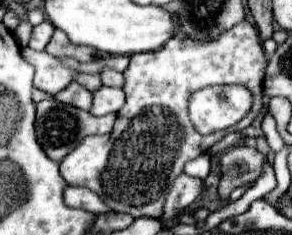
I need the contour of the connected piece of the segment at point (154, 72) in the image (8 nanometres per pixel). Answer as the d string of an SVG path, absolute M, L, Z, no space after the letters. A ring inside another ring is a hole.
M245 20L235 24L231 30L221 34L217 40L195 42L191 38L171 38L161 50L133 54L127 70L123 72L123 76L125 76L123 92L127 94L127 100L125 100L125 106L117 112L113 130L105 136L85 138L73 152L69 152L61 162L61 176L65 178L65 182L69 186L85 186L85 188L93 190L113 212L127 212L133 218L137 218L137 216L159 218L163 212L165 198L171 190L171 184L183 172L185 162L205 154L227 132L237 132L237 130L247 128L259 116L259 112L265 108L265 98L261 92L265 66L267 66L267 62L265 62L265 54L261 48L257 28ZM209 84L243 84L243 86L247 86L253 92L253 108L239 124L235 124L227 130L221 130L221 132L201 136L193 128L193 124L187 116L187 100L195 90L205 88Z

